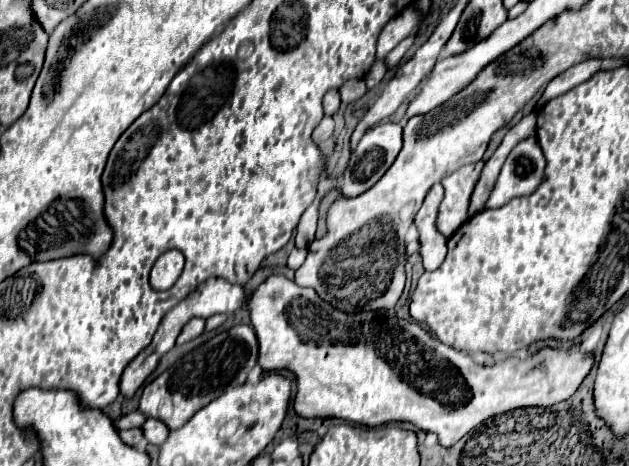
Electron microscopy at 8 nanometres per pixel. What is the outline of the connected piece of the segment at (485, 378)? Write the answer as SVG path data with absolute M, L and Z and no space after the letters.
M272 275L266 281L262 281L252 295L246 295L246 289L236 283L228 283L220 277L210 277L204 281L204 285L198 285L180 305L172 307L152 343L128 369L124 371L120 379L120 393L124 397L132 397L138 387L144 383L144 379L154 371L160 357L170 351L176 343L176 337L180 329L192 319L192 317L210 317L216 313L234 313L236 309L248 309L250 313L250 325L256 331L258 337L258 365L262 371L280 371L288 369L296 375L296 395L294 395L294 411L300 417L330 417L330 419L344 419L350 423L358 423L364 427L380 427L390 421L402 421L412 423L414 427L422 431L430 431L438 435L438 443L442 447L452 447L458 443L468 431L472 431L482 421L508 413L520 407L552 407L556 403L566 401L576 393L584 377L588 375L592 367L592 355L582 355L578 345L572 345L570 349L540 349L536 355L528 359L518 359L516 355L506 357L504 361L484 367L476 365L470 355L464 355L462 351L456 351L440 341L432 343L432 335L414 321L402 321L396 315L388 315L388 311L370 311L370 313L354 313L348 315L334 309L330 303L322 301L314 289L298 287L294 281Z

